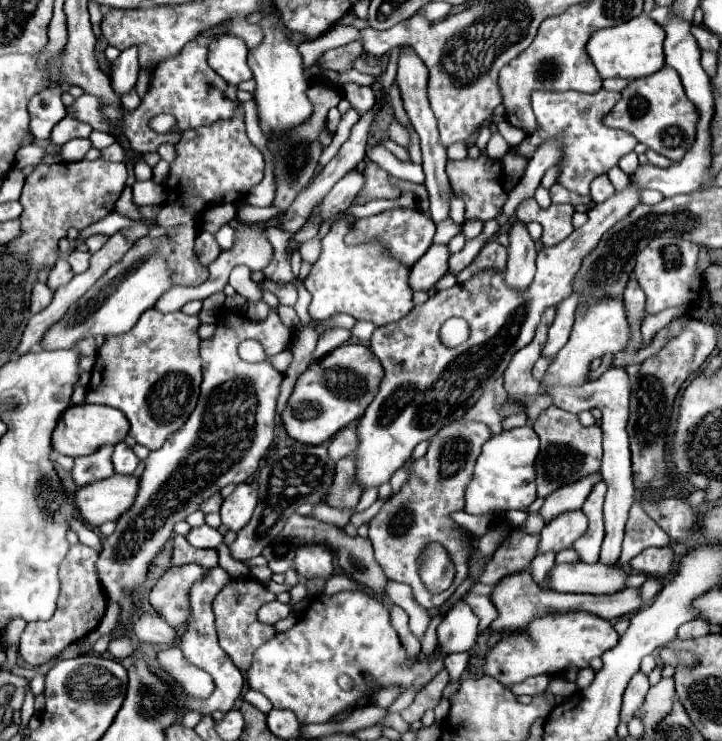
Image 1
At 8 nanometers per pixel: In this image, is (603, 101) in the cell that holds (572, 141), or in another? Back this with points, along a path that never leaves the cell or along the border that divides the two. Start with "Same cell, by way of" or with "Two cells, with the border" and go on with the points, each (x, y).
Same cell, by way of (570, 139)

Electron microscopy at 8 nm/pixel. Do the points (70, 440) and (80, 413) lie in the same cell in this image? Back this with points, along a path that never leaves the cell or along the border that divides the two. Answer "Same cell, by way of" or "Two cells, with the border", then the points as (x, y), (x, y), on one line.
Same cell, by way of (76, 427)

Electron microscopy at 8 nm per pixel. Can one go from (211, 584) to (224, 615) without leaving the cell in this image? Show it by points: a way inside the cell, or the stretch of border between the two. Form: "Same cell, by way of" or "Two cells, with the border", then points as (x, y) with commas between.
Two cells, with the border (234, 579), (234, 582), (225, 586), (215, 596), (212, 609), (215, 613), (215, 628), (217, 628), (219, 644), (225, 651), (225, 654), (239, 668)

